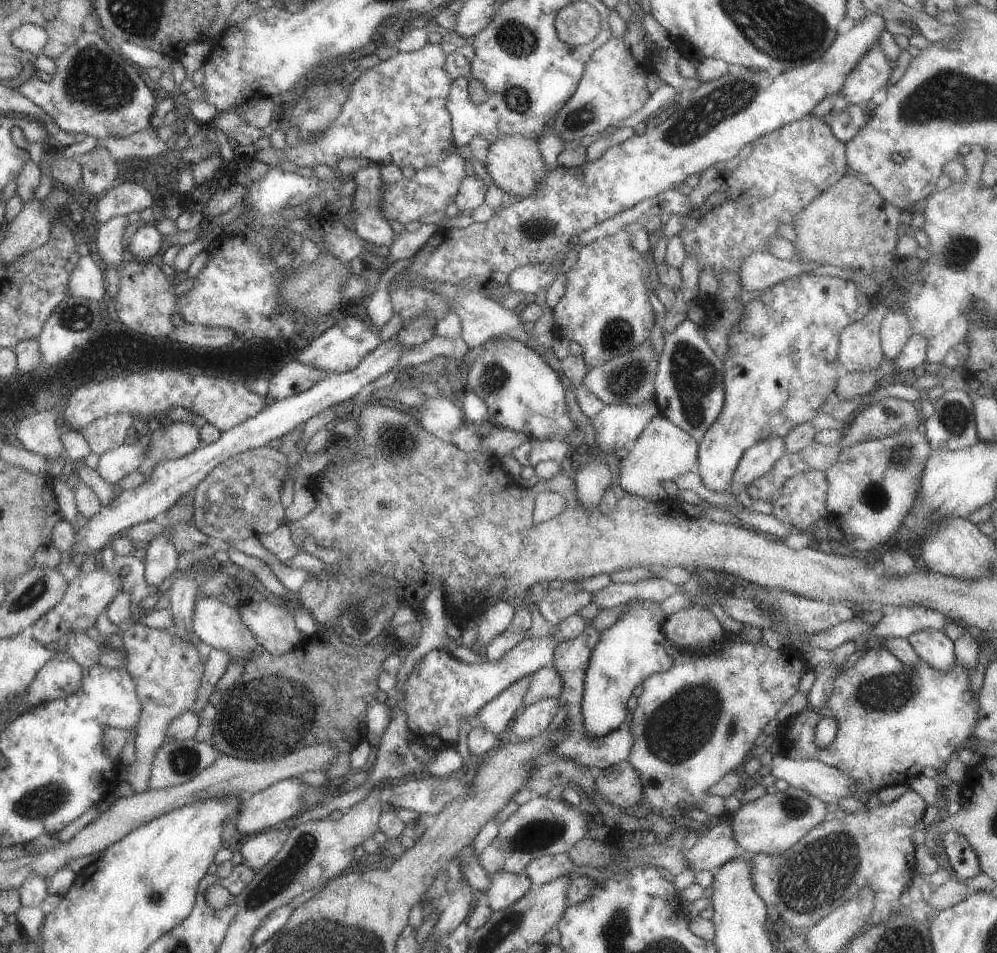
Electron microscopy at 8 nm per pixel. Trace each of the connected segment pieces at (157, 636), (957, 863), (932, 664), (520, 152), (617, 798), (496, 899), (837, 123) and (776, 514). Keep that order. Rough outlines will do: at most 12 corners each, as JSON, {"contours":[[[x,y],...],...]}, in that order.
{"contours":[[[173,630],[119,632],[141,704],[127,782],[145,792],[171,722],[193,710],[205,660]],[[955,830],[941,834],[943,850],[959,880],[981,872],[969,840]],[[945,632],[907,638],[929,668],[947,674],[955,668],[955,646]],[[497,134],[481,162],[507,196],[547,176],[535,138]],[[627,760],[601,770],[595,792],[619,810],[643,802]],[[497,872],[477,904],[501,912],[529,892],[523,874]],[[847,106],[821,118],[831,134],[847,144],[867,124],[869,112]],[[797,472],[767,500],[795,532],[825,518],[827,478]]]}

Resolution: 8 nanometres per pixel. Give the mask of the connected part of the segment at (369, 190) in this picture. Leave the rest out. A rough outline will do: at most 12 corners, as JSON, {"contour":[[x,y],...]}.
{"contour":[[381,166],[355,172],[355,234],[391,248],[395,232],[377,212]]}

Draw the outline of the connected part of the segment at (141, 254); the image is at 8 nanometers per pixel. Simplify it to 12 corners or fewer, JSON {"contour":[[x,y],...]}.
{"contour":[[139,226],[125,250],[137,262],[163,252],[155,226]]}

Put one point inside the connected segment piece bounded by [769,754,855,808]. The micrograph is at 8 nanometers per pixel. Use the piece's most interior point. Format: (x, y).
(821, 781)

